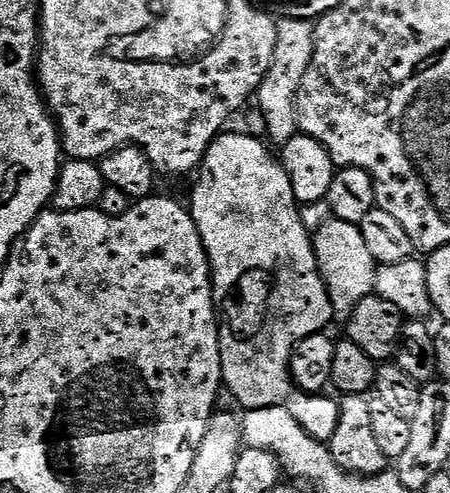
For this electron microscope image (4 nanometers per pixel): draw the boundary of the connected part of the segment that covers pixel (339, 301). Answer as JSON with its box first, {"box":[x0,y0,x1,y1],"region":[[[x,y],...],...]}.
{"box":[312,217,377,316],"region":[[[335,217],[325,221],[314,232],[312,248],[316,254],[316,264],[320,276],[328,290],[332,302],[332,310],[337,316],[347,316],[366,296],[373,294],[376,289],[377,263],[370,257],[370,248],[362,238],[359,226],[350,221],[342,221]]]}

